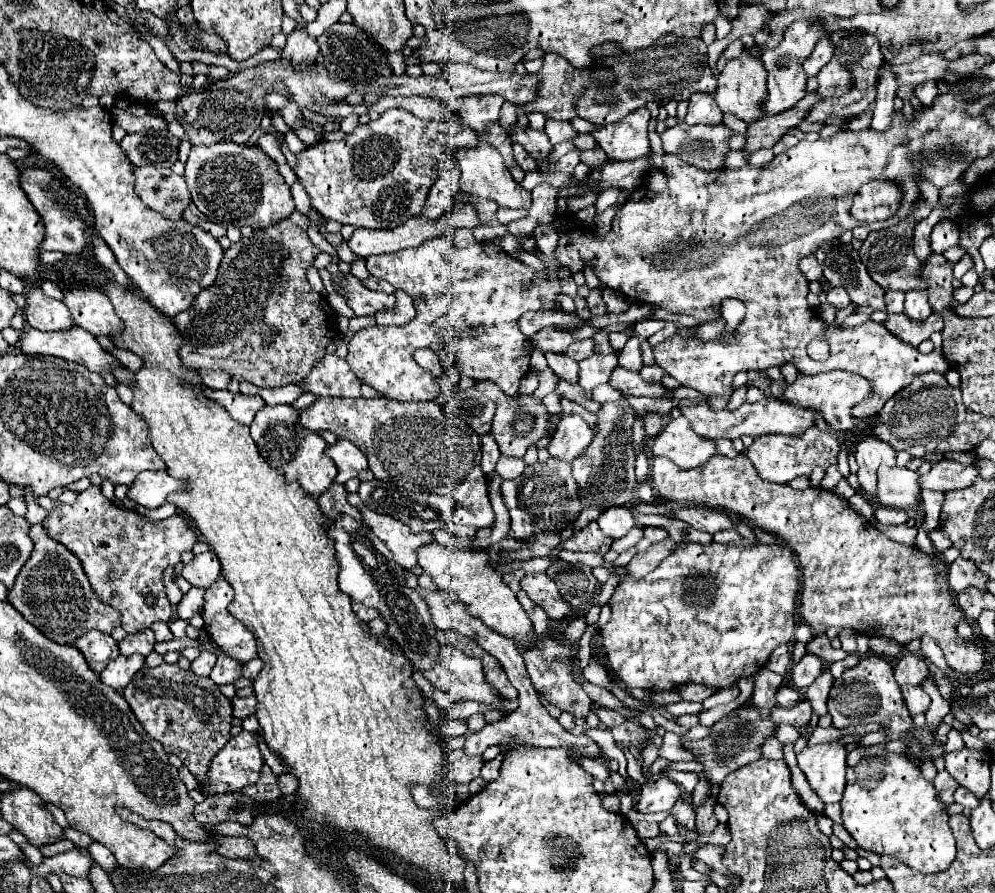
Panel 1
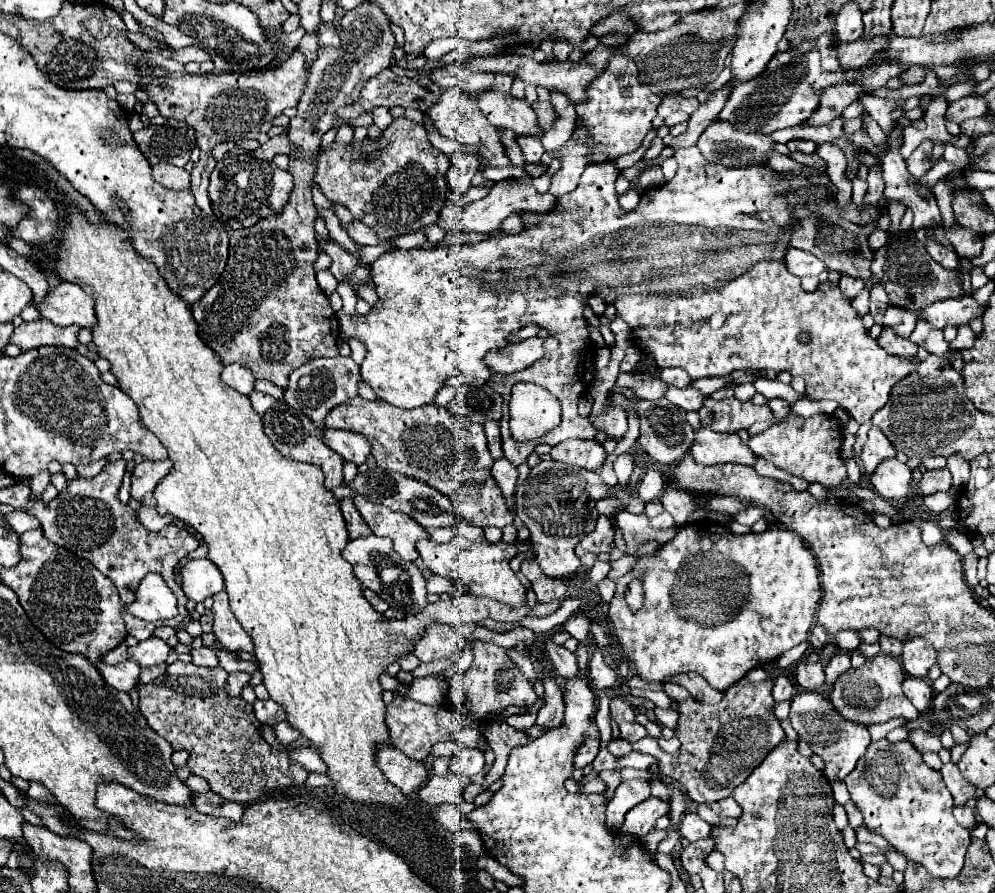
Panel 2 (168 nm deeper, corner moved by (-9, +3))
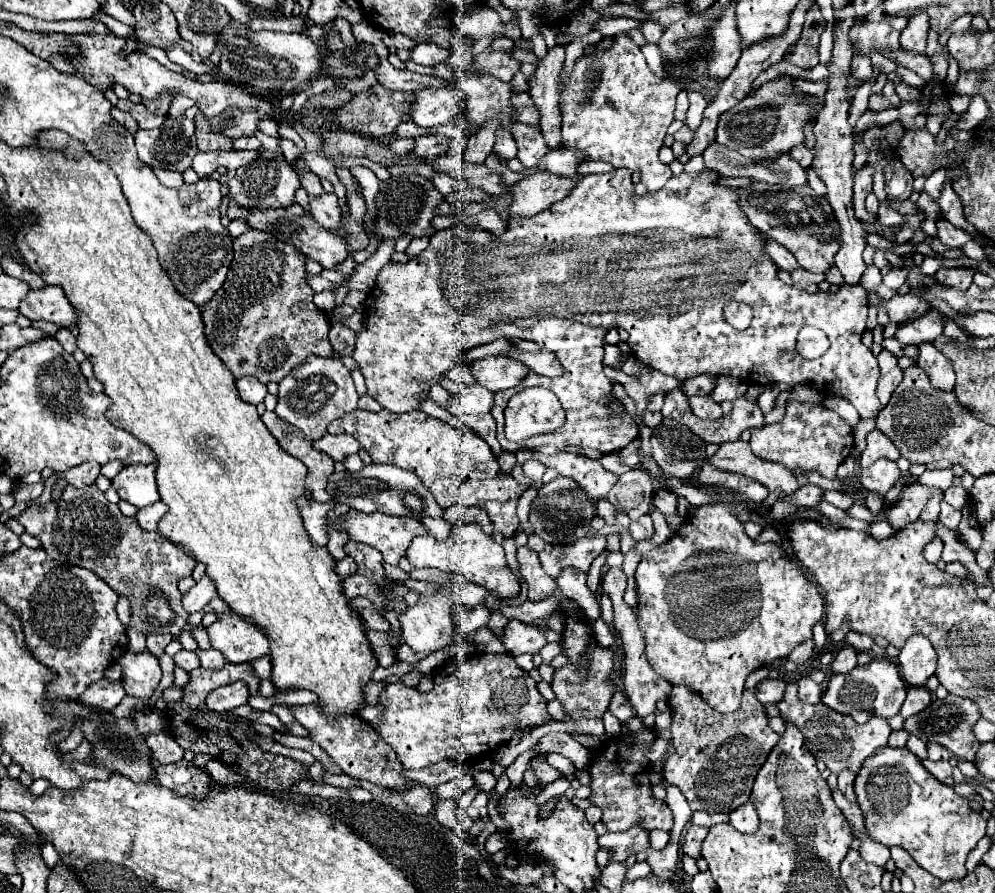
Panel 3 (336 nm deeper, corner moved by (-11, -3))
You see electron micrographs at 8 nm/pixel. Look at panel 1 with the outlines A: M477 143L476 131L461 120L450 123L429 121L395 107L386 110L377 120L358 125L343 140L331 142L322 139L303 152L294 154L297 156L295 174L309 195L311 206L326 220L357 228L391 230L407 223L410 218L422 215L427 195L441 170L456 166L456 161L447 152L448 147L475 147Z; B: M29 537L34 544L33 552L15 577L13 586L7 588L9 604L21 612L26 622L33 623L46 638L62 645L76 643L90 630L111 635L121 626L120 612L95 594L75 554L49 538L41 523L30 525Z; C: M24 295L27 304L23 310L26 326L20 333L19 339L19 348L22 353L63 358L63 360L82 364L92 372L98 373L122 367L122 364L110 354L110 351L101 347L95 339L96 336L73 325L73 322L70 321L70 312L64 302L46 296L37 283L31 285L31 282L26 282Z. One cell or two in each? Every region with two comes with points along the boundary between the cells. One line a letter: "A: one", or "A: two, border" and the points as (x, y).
A: one
B: one
C: two, border (26, 323), (40, 330), (66, 329), (74, 325)

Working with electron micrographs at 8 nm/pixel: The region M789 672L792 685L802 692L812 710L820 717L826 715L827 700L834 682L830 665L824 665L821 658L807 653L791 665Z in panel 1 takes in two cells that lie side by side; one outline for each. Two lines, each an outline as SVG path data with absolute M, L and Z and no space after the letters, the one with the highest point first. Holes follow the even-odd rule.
M805 654L799 662L792 664L789 670L792 685L800 692L806 691L824 669L824 662L814 654Z
M824 665L820 677L817 677L816 681L813 681L812 685L809 685L808 689L802 693L802 696L806 697L806 700L810 702L812 710L820 717L828 712L827 700L833 682L830 665Z

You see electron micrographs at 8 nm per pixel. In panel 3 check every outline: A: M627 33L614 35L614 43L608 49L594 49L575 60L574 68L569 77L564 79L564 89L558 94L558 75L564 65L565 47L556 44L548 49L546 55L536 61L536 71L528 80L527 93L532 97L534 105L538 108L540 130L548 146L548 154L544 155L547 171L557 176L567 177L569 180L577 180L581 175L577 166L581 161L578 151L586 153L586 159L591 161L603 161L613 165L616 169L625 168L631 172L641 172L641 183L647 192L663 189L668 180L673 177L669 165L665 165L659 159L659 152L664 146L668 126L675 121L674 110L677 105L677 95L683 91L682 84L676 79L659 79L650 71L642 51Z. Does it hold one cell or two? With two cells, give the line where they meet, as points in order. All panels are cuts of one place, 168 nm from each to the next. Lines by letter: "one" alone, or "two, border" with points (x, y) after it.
A: two, border (560, 95), (558, 98), (558, 108), (561, 143), (558, 148), (549, 150)

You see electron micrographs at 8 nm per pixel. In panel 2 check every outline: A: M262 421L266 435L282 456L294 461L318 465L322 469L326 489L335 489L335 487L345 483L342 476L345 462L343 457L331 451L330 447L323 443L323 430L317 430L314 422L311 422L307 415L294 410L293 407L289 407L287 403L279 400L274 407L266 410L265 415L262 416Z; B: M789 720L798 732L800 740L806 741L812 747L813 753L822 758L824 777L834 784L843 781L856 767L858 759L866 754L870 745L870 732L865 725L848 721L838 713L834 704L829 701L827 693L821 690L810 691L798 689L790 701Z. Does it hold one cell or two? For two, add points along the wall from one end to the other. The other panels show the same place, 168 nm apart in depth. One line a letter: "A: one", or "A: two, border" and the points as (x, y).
A: one
B: one

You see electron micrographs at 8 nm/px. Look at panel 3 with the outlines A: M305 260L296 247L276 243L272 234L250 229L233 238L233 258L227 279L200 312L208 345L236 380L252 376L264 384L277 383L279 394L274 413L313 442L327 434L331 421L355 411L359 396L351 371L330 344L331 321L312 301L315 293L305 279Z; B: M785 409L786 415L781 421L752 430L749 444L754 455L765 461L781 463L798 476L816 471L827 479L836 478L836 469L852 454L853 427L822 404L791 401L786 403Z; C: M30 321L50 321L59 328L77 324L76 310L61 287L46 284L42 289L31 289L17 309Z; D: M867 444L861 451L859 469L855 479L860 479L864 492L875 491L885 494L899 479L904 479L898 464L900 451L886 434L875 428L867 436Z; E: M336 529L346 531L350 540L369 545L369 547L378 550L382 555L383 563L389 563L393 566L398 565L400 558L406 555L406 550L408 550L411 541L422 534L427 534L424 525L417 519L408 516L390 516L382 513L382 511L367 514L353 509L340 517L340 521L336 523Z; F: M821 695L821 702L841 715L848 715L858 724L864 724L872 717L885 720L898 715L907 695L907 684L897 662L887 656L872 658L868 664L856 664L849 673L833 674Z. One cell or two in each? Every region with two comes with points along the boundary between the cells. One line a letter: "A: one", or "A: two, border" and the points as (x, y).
A: two, border (335, 355), (324, 357), (310, 354), (288, 372), (278, 384)
B: one
C: one
D: two, border (894, 462), (888, 458), (881, 457), (869, 466), (859, 467)
E: one
F: one

